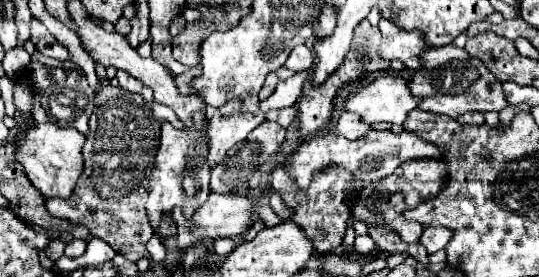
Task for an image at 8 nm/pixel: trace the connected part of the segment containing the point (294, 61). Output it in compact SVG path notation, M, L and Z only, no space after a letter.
M300 44L300 46L296 46L292 52L290 52L290 56L288 56L288 60L286 60L286 68L288 70L292 70L292 72L298 72L298 70L304 70L304 68L310 68L312 66L312 52L310 52L310 48L306 46L306 44Z

